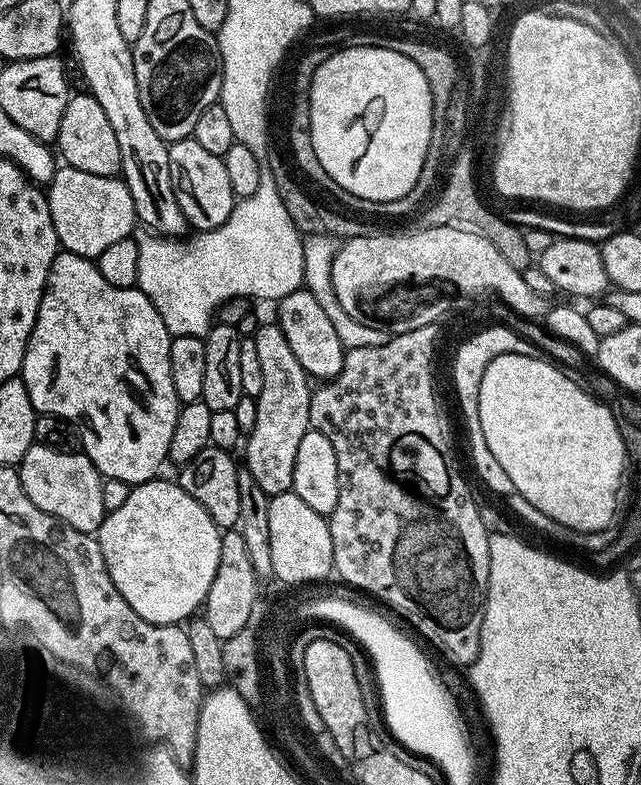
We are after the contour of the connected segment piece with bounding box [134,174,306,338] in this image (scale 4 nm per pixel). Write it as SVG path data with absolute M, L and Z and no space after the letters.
M261 175L258 190L254 194L237 199L230 218L226 218L222 226L218 226L212 232L192 235L187 238L169 238L151 230L140 230L134 236L138 246L136 287L142 294L146 294L146 298L150 298L150 302L154 302L154 310L158 310L162 322L166 322L166 330L173 337L207 336L208 329L216 320L216 309L221 308L230 298L247 296L253 301L279 302L282 298L286 298L286 294L294 294L294 290L305 287L304 245L306 240L295 228L290 216L286 214L271 175Z

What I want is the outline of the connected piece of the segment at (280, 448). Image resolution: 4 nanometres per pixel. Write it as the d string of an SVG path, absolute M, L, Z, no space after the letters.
M275 322L261 323L254 337L257 344L259 365L262 366L263 387L262 392L254 399L256 417L252 420L252 433L249 436L247 433L246 443L242 448L242 453L244 452L243 463L250 474L254 476L258 485L262 486L265 494L268 497L273 497L289 491L292 487L294 458L298 458L298 442L302 442L302 434L310 431L308 419L310 418L310 402L314 388L313 385L308 385L310 377L298 362L298 358L294 358L294 350L290 350L290 342L286 342L286 334L282 334L279 324Z

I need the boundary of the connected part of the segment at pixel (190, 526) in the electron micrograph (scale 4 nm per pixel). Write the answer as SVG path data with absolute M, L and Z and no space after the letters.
M157 478L155 480L147 480L144 484L135 485L129 491L126 502L122 502L122 506L118 506L118 510L105 515L104 521L100 523L98 539L106 570L114 582L114 586L118 586L118 594L122 594L122 598L126 598L126 602L134 610L134 614L146 618L146 622L151 624L180 624L187 621L203 605L206 594L210 590L210 582L214 582L214 573L218 571L218 550L220 549L221 531L222 529L214 522L214 518L210 518L210 514L206 514L206 510L202 510L202 506L198 502L194 502L194 498L190 498L190 494L186 494L186 490L182 490L179 483L172 481L171 484L168 480Z

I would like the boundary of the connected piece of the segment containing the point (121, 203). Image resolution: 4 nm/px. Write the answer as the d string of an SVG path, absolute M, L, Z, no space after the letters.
M60 166L46 185L46 195L56 238L65 252L95 258L112 243L129 239L137 227L134 198L123 179L116 176L86 174L86 170Z

